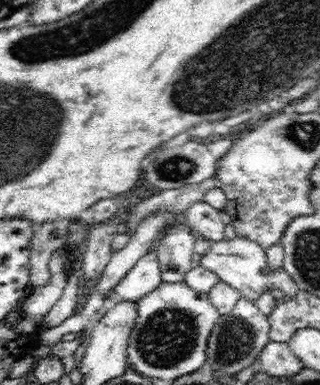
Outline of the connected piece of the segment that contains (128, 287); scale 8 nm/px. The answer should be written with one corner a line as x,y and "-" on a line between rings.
152,249
139,258
134,268
118,282
110,302
138,302
160,283
160,265
156,257
156,250

